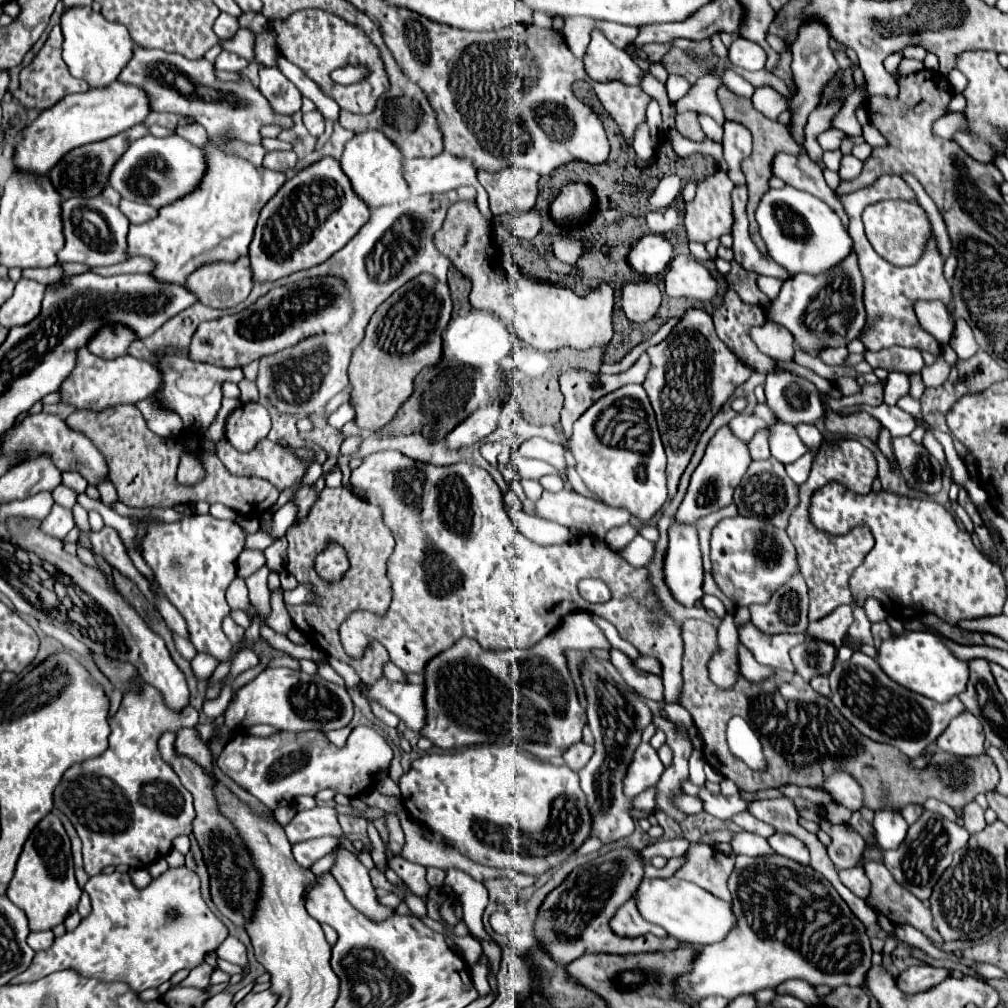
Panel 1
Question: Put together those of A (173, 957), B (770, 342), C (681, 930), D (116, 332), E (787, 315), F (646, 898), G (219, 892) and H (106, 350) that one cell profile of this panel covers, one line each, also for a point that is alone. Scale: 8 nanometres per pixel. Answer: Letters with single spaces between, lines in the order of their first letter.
A
B
C F
D H
E
G

